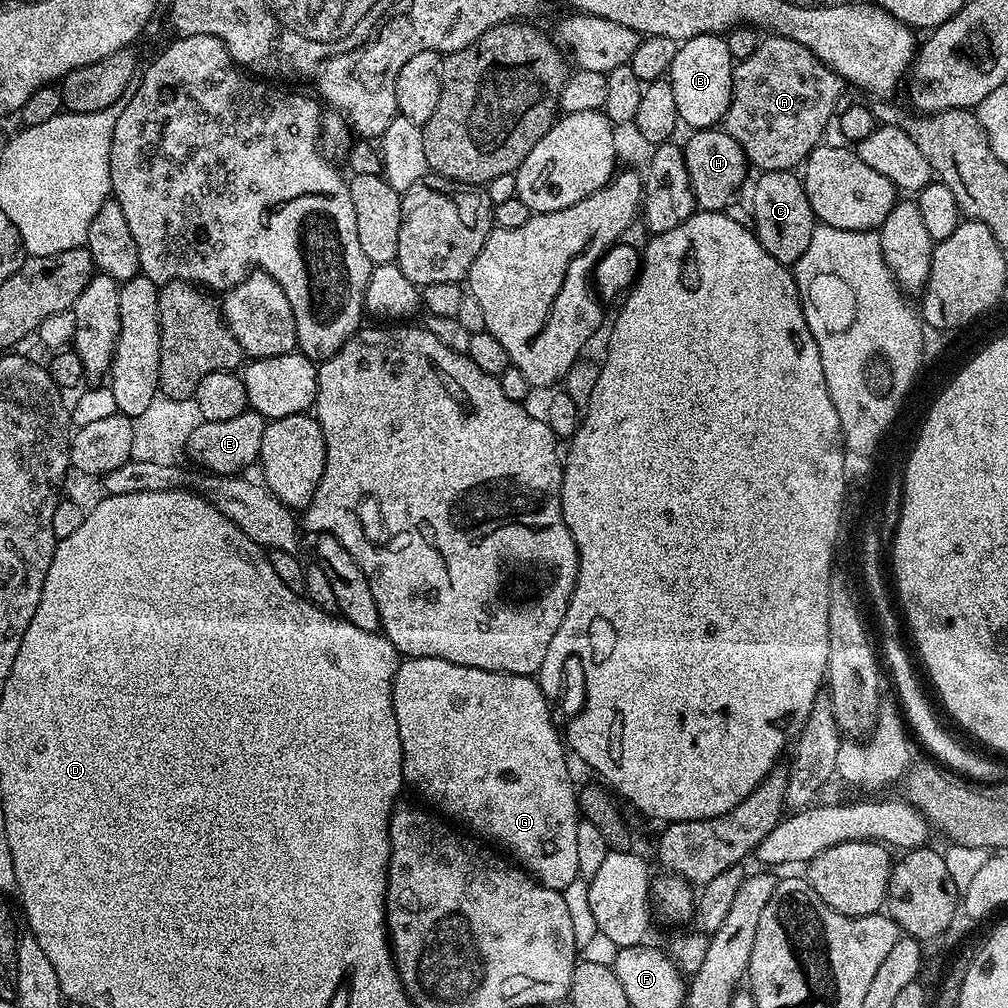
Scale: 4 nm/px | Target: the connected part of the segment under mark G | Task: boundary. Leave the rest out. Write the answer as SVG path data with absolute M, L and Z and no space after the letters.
M414 656L400 661L400 668L396 671L396 677L392 683L392 701L394 702L394 718L398 722L398 734L402 742L404 778L407 787L409 789L417 788L434 807L449 812L453 816L453 818L451 817L453 821L461 820L465 824L465 826L463 825L465 829L473 828L474 831L481 832L485 836L485 838L483 837L485 841L493 840L493 842L488 842L495 845L497 849L505 848L505 850L500 850L507 853L528 875L535 876L540 883L548 888L568 890L568 887L580 876L578 826L582 817L578 811L578 788L577 785L572 785L572 776L568 773L569 757L566 755L566 744L562 739L561 729L559 732L555 722L552 721L552 712L548 709L549 697L545 696L539 683L531 676L515 676L509 672L478 670L470 666L458 666L454 662L446 662L442 658Z

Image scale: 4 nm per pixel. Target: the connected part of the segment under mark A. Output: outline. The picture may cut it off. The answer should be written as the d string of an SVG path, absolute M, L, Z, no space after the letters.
M769 35L759 41L750 56L741 59L733 67L731 104L722 121L724 130L742 146L755 169L766 172L791 171L799 167L823 139L821 136L830 120L830 105L839 98L842 87L844 81L841 77L826 67L812 51L806 50L793 39Z

